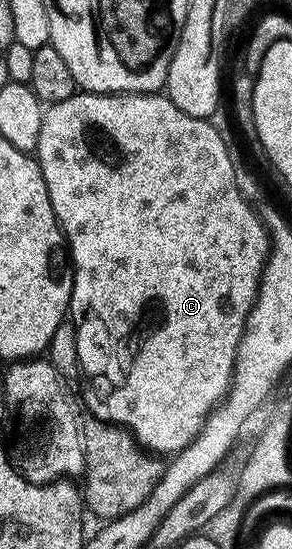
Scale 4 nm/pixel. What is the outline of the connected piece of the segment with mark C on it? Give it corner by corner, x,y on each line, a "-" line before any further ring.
75,91
75,93
73,93
73,94
72,94
72,96
70,96
70,97
69,97
69,98
68,98
68,99
64,99
64,103
56,103
56,104
55,104
55,105
52,105
52,106
49,106
49,108
47,108
47,109
46,109
46,110
45,110
45,112
43,112
43,114
42,114
42,126
41,126
41,127
40,127
40,139
39,139
39,140
38,140
38,147
37,147
37,150
36,150
36,160
37,160
37,162
38,162
38,166
39,166
39,167
40,167
40,171
41,171
41,172
42,172
42,174
43,174
43,175
44,175
44,183
45,183
45,184
46,184
46,186
47,186
47,187
48,187
48,199
49,199
49,200
50,200
50,202
51,202
51,203
52,203
52,211
53,211
53,212
54,212
54,214
55,214
55,215
56,215
56,219
57,219
57,220
58,220
58,225
59,225
59,227
60,227
60,228
61,228
61,229
62,229
62,236
63,236
63,238
64,238
64,241
65,241
65,244
66,244
66,245
67,245
67,246
68,246
68,261
69,261
69,264
70,264
70,265
71,265
71,266
72,266
72,268
73,268
73,271
74,271
74,282
73,282
73,283
72,283
72,295
71,295
71,296
70,296
70,308
69,308
69,310
68,310
68,317
69,317
69,320
70,320
70,321
71,321
71,322
72,322
72,321
73,321
73,320
74,320
74,353
75,353
75,355
76,355
76,356
78,356
78,365
79,365
79,367
80,367
80,368
82,368
82,373
83,373
83,375
84,375
84,376
86,376
86,378
84,378
84,379
83,379
83,381
82,381
82,397
83,397
83,399
84,399
84,400
86,400
86,405
87,405
87,407
88,407
88,408
90,408
90,409
87,409
87,410
88,410
88,413
89,413
89,416
92,416
92,417
97,417
97,418
98,418
98,419
100,419
100,420
102,420
102,421
109,421
109,422
110,422
110,423
112,423
112,424
114,424
114,425
119,425
119,426
121,426
121,427
122,427
122,428
124,428
124,429
126,429
126,430
129,430
129,433
130,433
130,434
131,434
131,436
133,436
133,437
134,437
134,439
135,439
135,441
137,441
137,442
138,442
138,444
139,444
139,445
140,445
140,446
141,446
141,447
142,447
142,449
144,449
144,450
147,450
147,451
149,451
149,452
150,452
150,453
152,453
152,454
157,454
157,455
175,455
175,454
178,454
178,452
180,452
180,450
181,450
181,449
182,449
182,448
186,448
186,447
188,447
188,445
189,445
189,444
190,444
190,443
192,443
192,441
193,441
193,440
194,440
194,439
196,439
196,437
197,437
197,435
198,435
198,433
199,433
199,431
200,431
200,430
201,430
201,429
202,429
202,425
203,425
203,424
205,424
205,422
206,422
206,420
207,420
207,419
208,419
208,417
209,417
209,415
210,415
210,413
211,413
211,412
213,412
213,410
214,410
214,409
215,409
215,408
217,408
217,406
218,406
218,405
219,405
219,404
221,404
221,402
222,402
222,400
223,400
223,397
225,397
225,396
226,396
226,394
227,394
227,393
228,393
228,392
229,392
229,390
230,390
230,384
231,384
231,381
232,381
232,379
233,379
233,377
234,377
234,362
235,362
235,361
236,361
236,359
237,359
237,347
238,347
238,344
239,344
239,343
240,343
240,342
241,342
241,337
242,337
242,333
243,333
243,332
244,332
244,331
245,331
245,325
246,325
246,317
247,317
247,316
248,316
248,315
249,315
249,313
250,313
250,309
251,309
251,308
252,308
252,307
253,307
253,305
254,305
254,298
255,298
255,297
256,297
256,295
257,295
257,293
258,293
258,284
259,284
259,281
260,281
260,279
261,279
261,275
262,275
262,269
263,269
263,268
264,268
264,267
265,267
265,265
266,265
266,261
267,261
267,257
268,257
268,256
269,256
269,254
270,254
270,251
271,251
271,239
270,239
270,234
269,234
269,233
267,233
267,232
266,232
266,227
265,227
265,223
263,223
263,222
262,222
262,221
261,221
261,220
260,220
260,219
259,219
259,218
258,218
258,215
257,215
257,213
256,213
256,211
255,211
255,210
254,210
254,209
253,209
253,207
252,207
252,206
250,206
250,205
249,205
249,204
248,204
248,202
246,202
246,200
245,200
245,199
244,199
244,195
242,195
242,194
241,194
241,190
240,190
240,189
239,189
239,188
238,188
238,187
236,187
236,178
235,178
235,172
234,172
234,170
233,170
233,165
234,165
234,163
235,163
235,162
236,162
236,161
235,161
235,158
234,158
234,157
233,157
233,156
232,156
232,157
230,157
230,149
229,149
229,147
228,147
228,146
226,146
226,141
225,141
225,139
224,139
224,138
222,138
222,133
221,133
221,131
220,131
220,130
218,130
218,129
217,129
217,127
216,127
216,126
214,126
214,125
210,125
210,124
214,124
214,123
211,123
211,122
210,122
210,121
209,121
209,120
207,120
207,118
204,118
204,117
193,117
193,116
192,116
192,115
188,115
188,114
187,114
187,113
185,113
185,112
184,112
184,111
180,111
180,107
176,107
176,103
172,103
172,102
171,102
171,101
170,101
170,98
169,98
169,97
167,97
167,96
165,96
165,95
163,95
163,94
162,94
162,93
161,93
161,92
157,92
157,93
87,93
87,92
85,92
85,91

